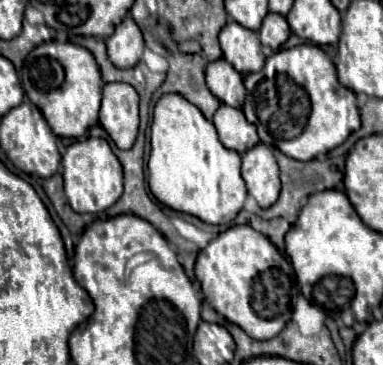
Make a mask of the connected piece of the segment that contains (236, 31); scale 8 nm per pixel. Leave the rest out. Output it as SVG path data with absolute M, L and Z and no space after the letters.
M229 21L225 29L219 33L223 57L241 73L255 73L257 69L263 69L265 55L259 41L259 35L255 31L249 31L235 21Z

